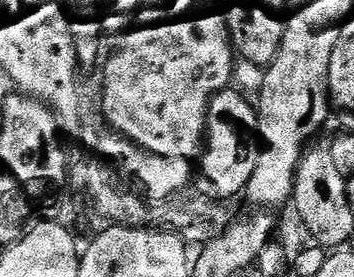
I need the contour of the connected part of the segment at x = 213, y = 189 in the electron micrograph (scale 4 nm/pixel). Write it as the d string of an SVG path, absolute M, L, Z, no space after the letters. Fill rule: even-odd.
M234 90L221 91L210 102L206 114L206 142L196 167L197 194L215 201L230 201L233 195L241 196L248 181L252 181L252 173L256 173L256 157L260 146L258 112L251 100L249 103L240 92Z

